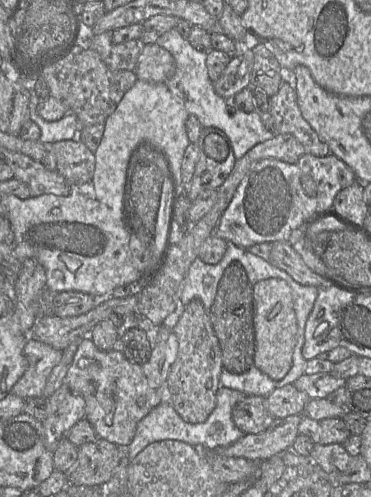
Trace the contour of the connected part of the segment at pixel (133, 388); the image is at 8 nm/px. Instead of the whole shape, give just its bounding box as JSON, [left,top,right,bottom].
[64,336,166,448]

